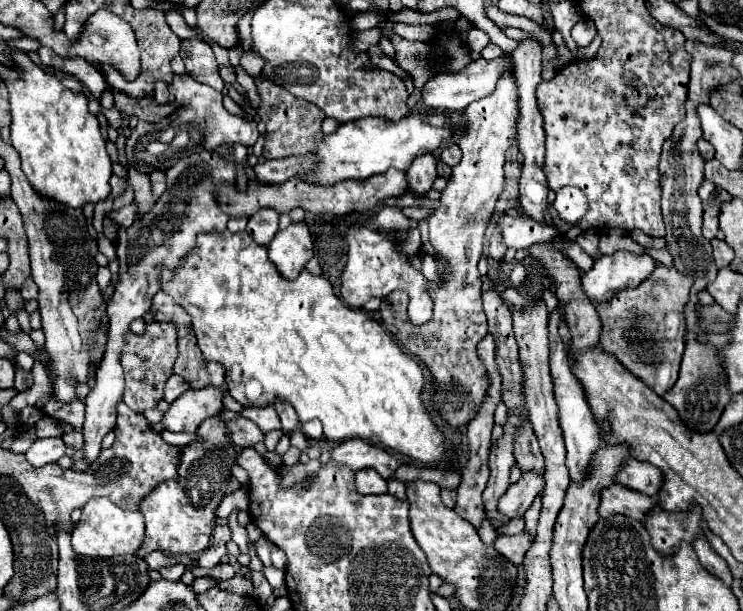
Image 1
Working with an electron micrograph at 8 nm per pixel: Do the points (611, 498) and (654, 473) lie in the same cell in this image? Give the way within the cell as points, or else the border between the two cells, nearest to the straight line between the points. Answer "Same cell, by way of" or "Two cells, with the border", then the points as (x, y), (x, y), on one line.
Two cells, with the border (613, 483), (623, 485), (625, 488), (632, 489), (632, 491), (643, 493), (647, 496), (657, 496)

